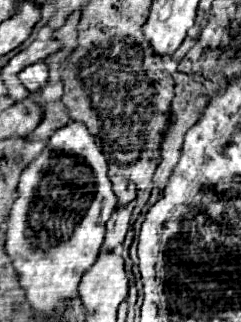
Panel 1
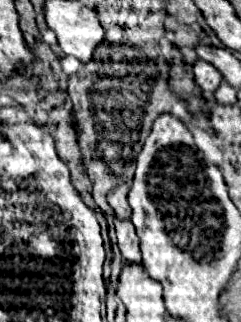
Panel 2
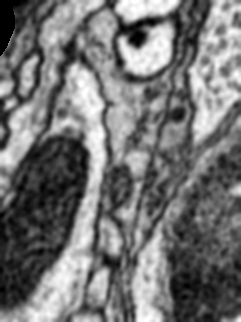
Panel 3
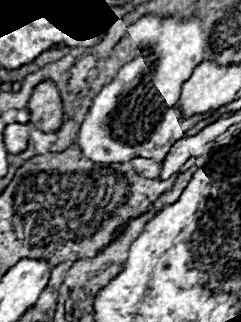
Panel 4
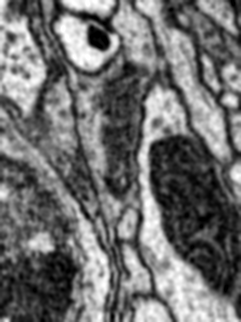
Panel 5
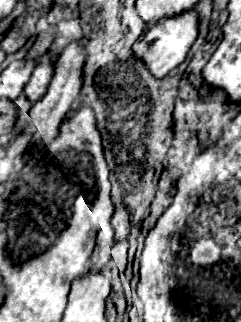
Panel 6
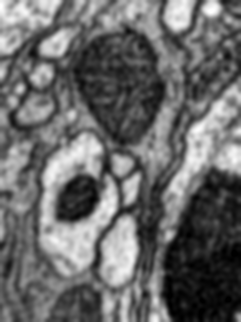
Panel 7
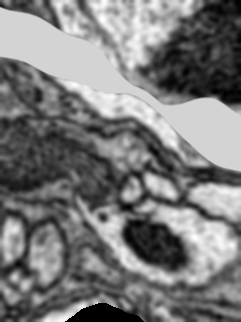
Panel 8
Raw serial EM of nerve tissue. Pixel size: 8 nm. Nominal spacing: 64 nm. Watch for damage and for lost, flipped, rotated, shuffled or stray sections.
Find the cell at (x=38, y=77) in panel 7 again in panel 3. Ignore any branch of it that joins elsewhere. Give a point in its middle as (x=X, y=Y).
(x=27, y=72)

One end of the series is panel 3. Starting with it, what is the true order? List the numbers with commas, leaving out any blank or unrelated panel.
3, 5, 6, 2, 1, 4, 8, 7

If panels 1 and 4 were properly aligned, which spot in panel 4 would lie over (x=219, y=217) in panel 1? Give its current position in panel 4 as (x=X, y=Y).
(x=223, y=240)

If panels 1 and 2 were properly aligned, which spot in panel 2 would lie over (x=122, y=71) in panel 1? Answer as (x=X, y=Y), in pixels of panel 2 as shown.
(x=118, y=71)

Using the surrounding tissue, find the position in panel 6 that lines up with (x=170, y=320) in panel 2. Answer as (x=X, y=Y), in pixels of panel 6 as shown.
(x=64, y=311)

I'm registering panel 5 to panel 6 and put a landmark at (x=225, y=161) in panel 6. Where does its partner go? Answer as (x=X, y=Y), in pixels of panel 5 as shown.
(x=21, y=152)

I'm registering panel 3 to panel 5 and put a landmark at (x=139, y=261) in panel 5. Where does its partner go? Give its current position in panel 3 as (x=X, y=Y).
(x=101, y=261)

